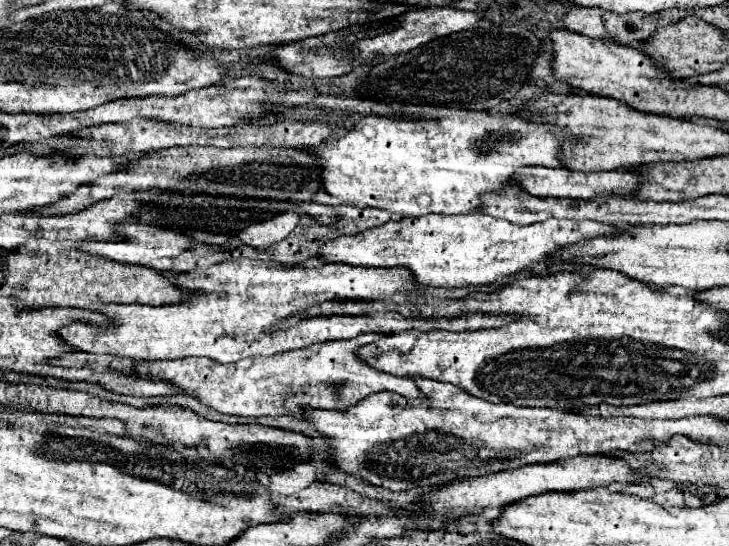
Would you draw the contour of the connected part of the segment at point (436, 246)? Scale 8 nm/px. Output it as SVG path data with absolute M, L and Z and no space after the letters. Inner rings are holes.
M471 212L457 216L427 214L421 218L403 218L399 222L385 222L383 226L365 230L353 236L339 236L321 246L319 258L325 262L341 262L351 266L377 268L407 268L421 286L463 288L481 286L503 276L513 276L529 270L533 262L551 262L559 246L609 236L617 228L593 220L555 220L549 218L531 226L515 226L487 214Z

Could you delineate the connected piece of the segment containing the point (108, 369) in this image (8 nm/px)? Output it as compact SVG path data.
M69 352L67 356L59 356L49 360L51 366L69 366L69 368L89 368L95 372L97 384L105 390L117 394L131 396L159 396L173 394L175 390L163 381L151 381L137 376L131 368L135 360L129 358L113 358L113 356L97 356L85 352Z

